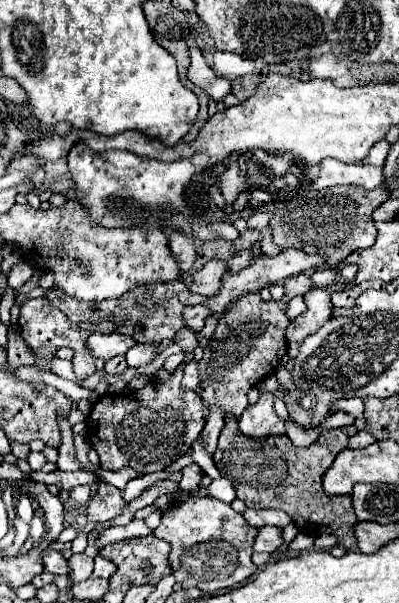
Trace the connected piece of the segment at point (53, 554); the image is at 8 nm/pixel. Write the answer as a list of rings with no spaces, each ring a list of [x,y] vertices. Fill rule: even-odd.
[[[54,549],[42,551],[42,563],[44,563],[46,571],[56,573],[56,575],[68,575],[68,571],[70,571],[66,559],[58,551],[54,551]]]

